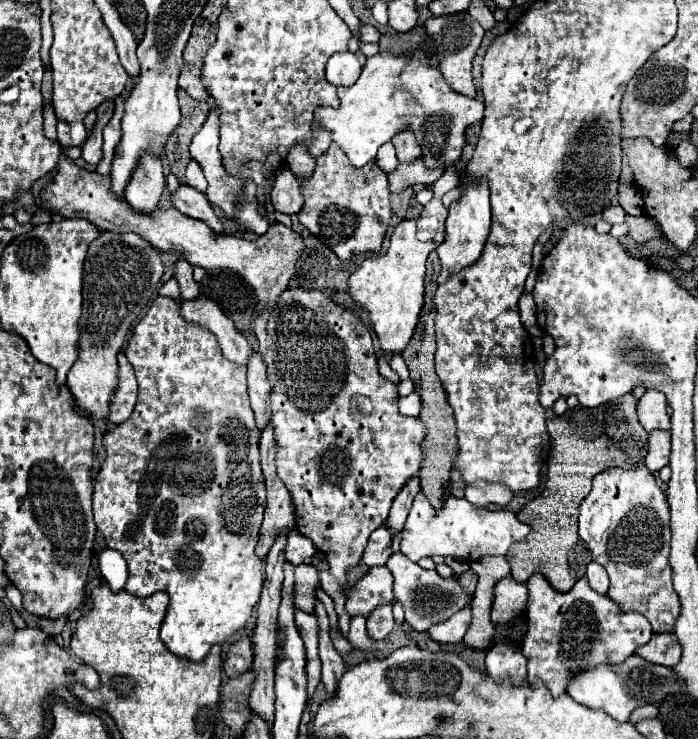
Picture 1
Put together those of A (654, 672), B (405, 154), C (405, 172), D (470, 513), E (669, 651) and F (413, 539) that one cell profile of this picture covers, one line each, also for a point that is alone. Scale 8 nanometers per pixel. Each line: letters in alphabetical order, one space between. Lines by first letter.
A
B
C
D F
E

